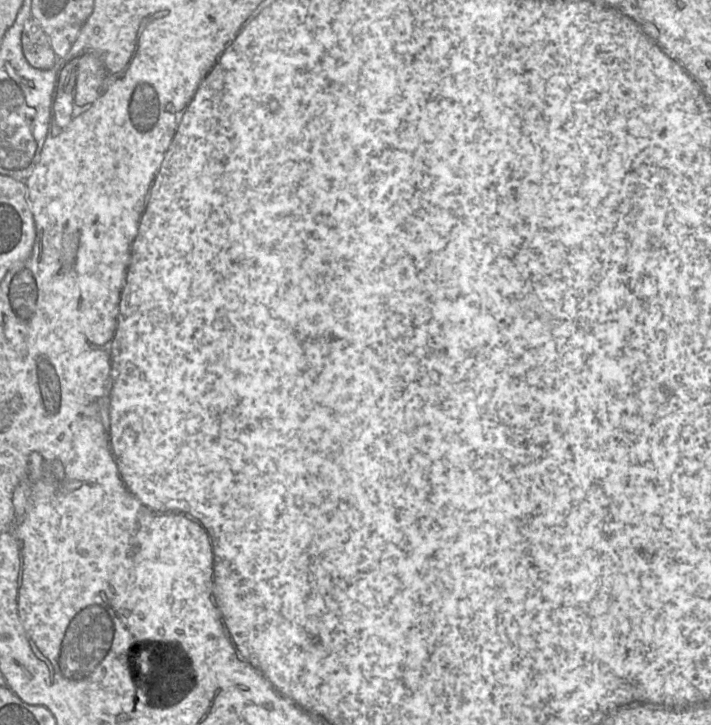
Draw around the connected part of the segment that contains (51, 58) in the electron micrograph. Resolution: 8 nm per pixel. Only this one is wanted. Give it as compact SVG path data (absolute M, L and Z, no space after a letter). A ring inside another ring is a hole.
M30 17L22 31L22 49L28 63L36 69L52 69L58 58L40 22Z

